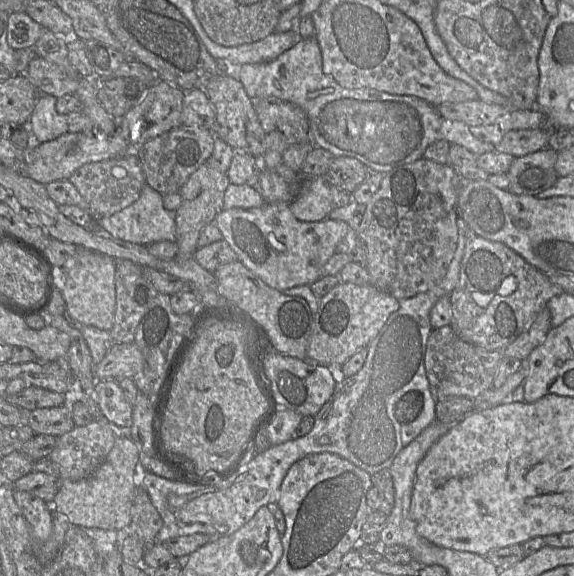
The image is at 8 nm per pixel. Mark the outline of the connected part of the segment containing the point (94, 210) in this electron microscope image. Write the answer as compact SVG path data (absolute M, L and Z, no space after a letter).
M134 154L84 164L69 180L88 202L93 217L108 217L130 206L140 197L146 184L143 168Z

